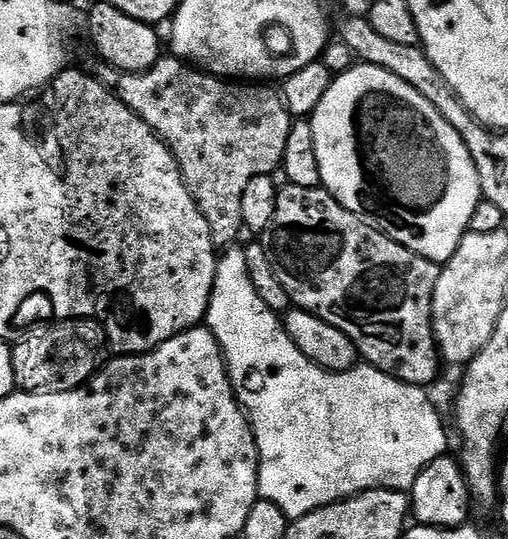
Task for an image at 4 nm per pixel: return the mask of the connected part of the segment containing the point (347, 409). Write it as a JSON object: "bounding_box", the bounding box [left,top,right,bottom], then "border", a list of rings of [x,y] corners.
{"bounding_box":[205,246,448,521],"border":[[[232,246],[218,257],[205,324],[221,346],[223,357],[227,363],[227,373],[231,384],[235,387],[235,397],[239,399],[239,403],[242,404],[243,410],[247,414],[247,419],[251,421],[251,433],[255,435],[255,445],[259,451],[260,497],[281,506],[288,521],[301,518],[318,508],[335,504],[338,500],[356,496],[358,492],[368,492],[371,488],[391,488],[395,492],[410,493],[413,482],[417,482],[417,474],[421,474],[421,470],[425,470],[425,466],[429,466],[429,462],[433,462],[448,451],[447,428],[443,425],[443,416],[435,409],[434,402],[427,397],[428,389],[426,387],[418,384],[406,384],[370,366],[356,366],[349,369],[348,372],[326,372],[324,368],[318,368],[309,358],[305,358],[305,354],[301,354],[301,350],[297,350],[297,346],[293,346],[289,334],[283,329],[280,313],[269,310],[269,306],[265,306],[265,302],[261,302],[257,290],[253,290],[253,282],[249,278],[249,270],[247,269],[246,247]]]}

